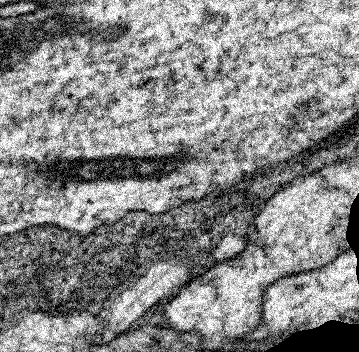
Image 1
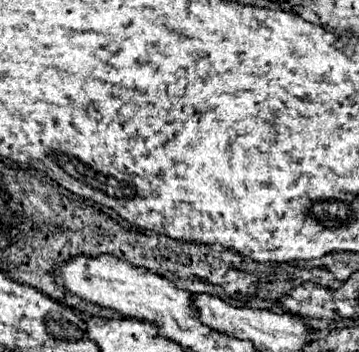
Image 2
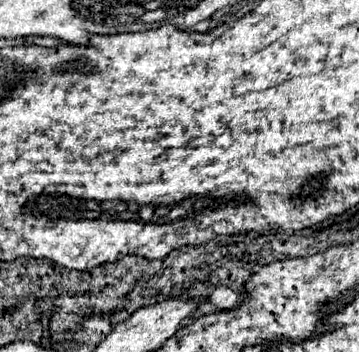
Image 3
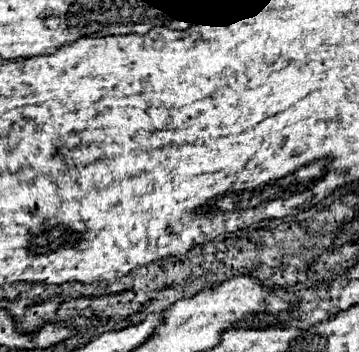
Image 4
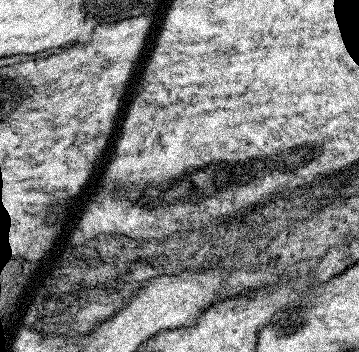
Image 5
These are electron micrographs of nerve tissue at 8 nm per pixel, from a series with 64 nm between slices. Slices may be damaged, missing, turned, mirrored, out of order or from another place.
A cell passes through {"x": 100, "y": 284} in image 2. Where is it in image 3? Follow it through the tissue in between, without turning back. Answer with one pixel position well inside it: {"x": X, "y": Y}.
{"x": 149, "y": 329}

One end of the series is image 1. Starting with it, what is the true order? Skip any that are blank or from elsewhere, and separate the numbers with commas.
1, 3, 5, 4, 2

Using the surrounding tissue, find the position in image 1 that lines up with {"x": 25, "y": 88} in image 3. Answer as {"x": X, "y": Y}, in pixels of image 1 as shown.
{"x": 11, "y": 57}

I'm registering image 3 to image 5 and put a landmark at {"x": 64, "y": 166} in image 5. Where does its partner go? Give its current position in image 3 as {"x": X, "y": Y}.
{"x": 27, "y": 166}

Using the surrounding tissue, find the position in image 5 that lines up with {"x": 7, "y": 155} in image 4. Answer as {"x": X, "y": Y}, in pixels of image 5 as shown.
{"x": 20, "y": 146}

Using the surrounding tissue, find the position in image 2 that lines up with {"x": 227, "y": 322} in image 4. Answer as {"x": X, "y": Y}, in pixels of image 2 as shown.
{"x": 145, "y": 310}

